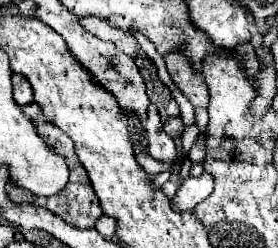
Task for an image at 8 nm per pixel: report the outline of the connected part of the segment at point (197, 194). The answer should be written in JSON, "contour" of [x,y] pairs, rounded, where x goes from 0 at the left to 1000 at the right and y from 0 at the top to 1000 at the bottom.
{"contour":[[[734,702],[719,718],[676,718],[647,742],[633,790],[619,798],[619,831],[626,847],[647,847],[647,855],[691,855],[698,831],[712,815],[727,815],[734,798],[748,798],[763,782],[763,750],[770,750],[770,726],[755,718],[755,702]]]}

